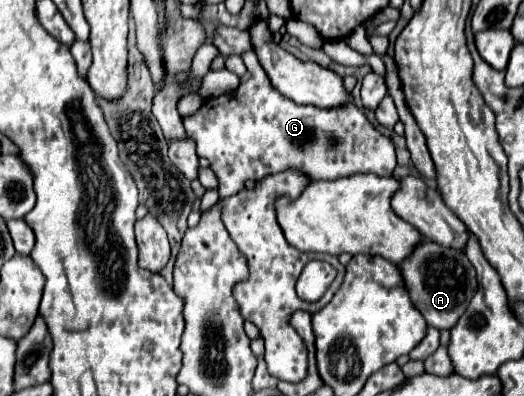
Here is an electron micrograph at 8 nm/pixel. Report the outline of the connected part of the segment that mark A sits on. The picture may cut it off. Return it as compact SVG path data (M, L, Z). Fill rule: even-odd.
M421 240L421 244L413 248L411 256L397 264L397 268L401 270L413 306L423 314L427 324L437 330L453 328L453 324L465 312L469 300L477 290L475 268L469 264L467 256L463 252L457 252L453 248L441 248L439 244L427 240Z

